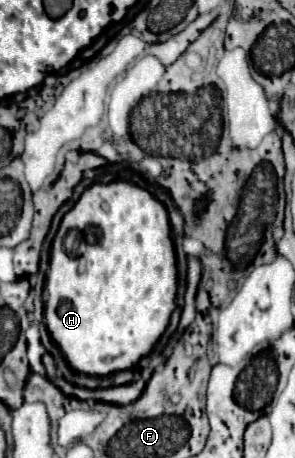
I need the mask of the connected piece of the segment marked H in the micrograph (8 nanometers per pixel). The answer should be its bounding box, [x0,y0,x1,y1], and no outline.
[44,180,176,376]

